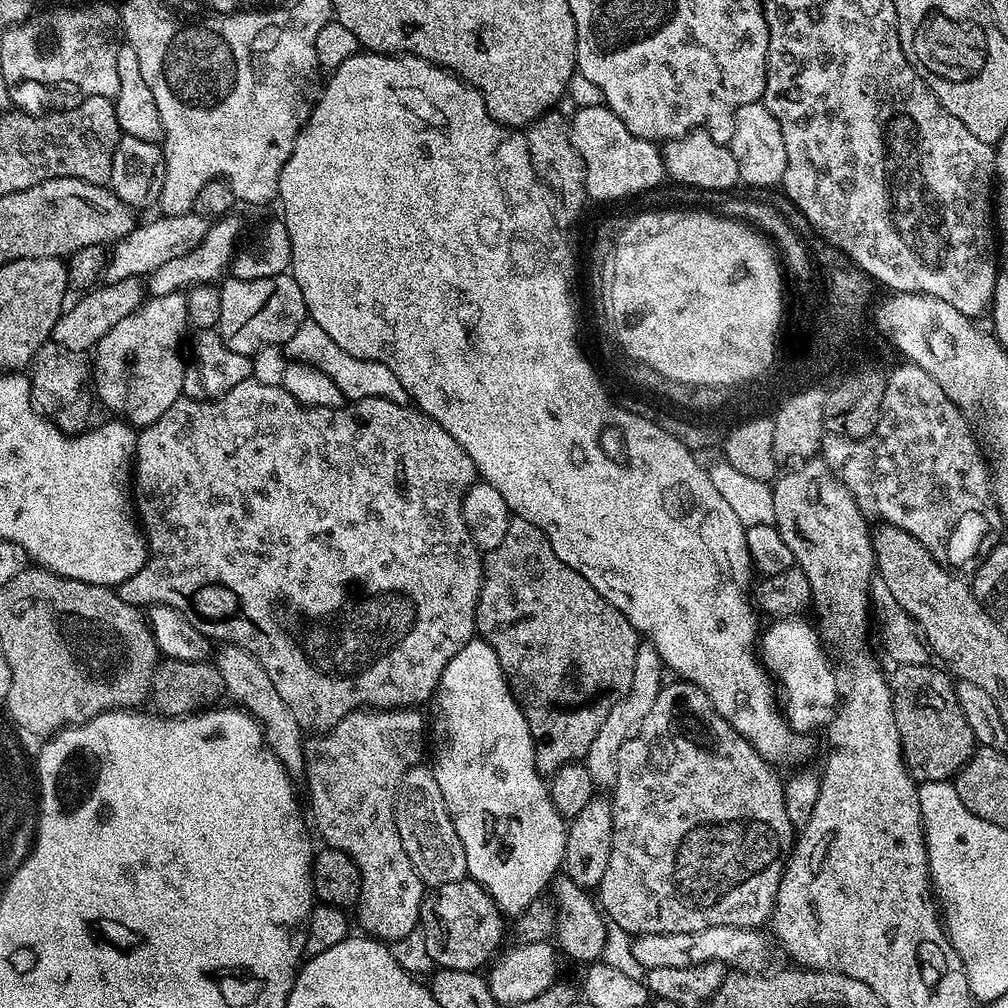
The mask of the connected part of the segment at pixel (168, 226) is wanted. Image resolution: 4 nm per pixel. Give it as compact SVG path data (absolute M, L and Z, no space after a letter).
M194 211L177 216L157 215L157 220L137 223L122 239L111 245L106 276L109 281L138 276L147 277L148 273L158 270L158 266L190 254L206 238L210 227L209 217L200 216Z

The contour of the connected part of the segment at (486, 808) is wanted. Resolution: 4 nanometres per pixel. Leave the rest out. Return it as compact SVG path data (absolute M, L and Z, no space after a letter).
M473 638L446 662L446 670L442 670L442 678L438 682L435 693L430 701L430 767L434 778L438 778L438 790L442 790L442 798L446 802L446 810L452 819L454 830L462 842L462 850L466 850L466 870L474 883L478 883L492 895L494 902L500 907L505 917L517 918L536 899L545 895L554 877L561 871L564 862L564 837L566 835L566 821L554 810L554 802L548 793L545 777L536 769L536 744L530 734L530 726L524 717L524 710L520 703L512 697L508 688L508 678L504 675L502 666L498 662L498 654L484 640Z

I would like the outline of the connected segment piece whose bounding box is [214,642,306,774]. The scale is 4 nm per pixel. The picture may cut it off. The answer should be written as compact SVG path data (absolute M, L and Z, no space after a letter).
M224 642L217 648L220 649L217 652L215 649L214 663L222 674L227 695L233 696L236 699L233 701L260 723L260 727L264 729L265 744L279 758L288 773L303 773L305 733L294 718L294 714L290 714L290 706L284 701L284 696L278 694L278 690L274 690L274 682L270 682L270 674L266 674L262 662L258 662L254 654L239 648L236 644Z

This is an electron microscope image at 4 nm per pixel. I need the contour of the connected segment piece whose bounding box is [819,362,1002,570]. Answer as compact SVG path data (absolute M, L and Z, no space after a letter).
M900 362L900 365L892 373L890 371L887 373L878 426L874 426L872 433L862 437L860 440L851 440L848 436L826 434L820 443L819 455L826 462L826 466L830 466L833 474L844 483L846 490L850 490L850 494L856 500L856 504L865 517L871 518L873 521L876 519L876 522L889 524L898 530L906 530L906 534L914 534L914 538L918 538L918 542L922 542L922 546L926 546L926 550L930 550L932 557L942 567L949 570L961 570L960 568L966 567L967 564L969 566L975 565L981 559L982 553L985 551L984 543L992 539L992 541L995 541L997 539L997 537L995 538L996 531L1002 527L993 501L989 499L990 468L986 463L981 441L978 436L978 441L976 441L975 435L977 436L977 433L974 431L968 417L961 412L957 404L950 402L950 398L946 398L946 390L942 390L942 386L938 386L938 382L934 382L934 378L930 378L930 374L926 374L926 370L922 370L917 364Z

